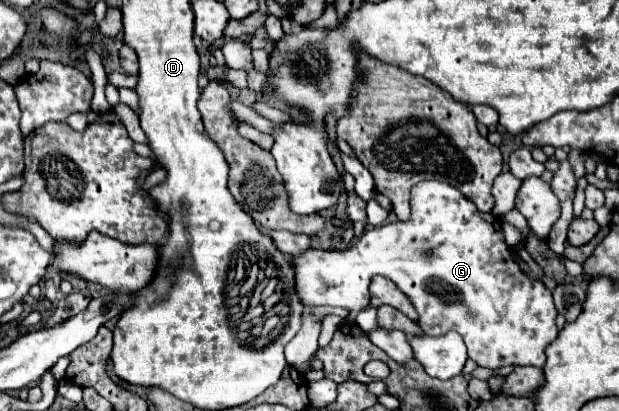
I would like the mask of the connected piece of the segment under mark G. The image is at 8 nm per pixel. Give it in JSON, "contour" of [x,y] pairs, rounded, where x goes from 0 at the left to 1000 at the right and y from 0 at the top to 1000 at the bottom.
{"contour":[[[679,440],[666,455],[666,479],[662,479],[662,504],[666,504],[666,523],[659,538],[637,538],[637,543],[624,543],[614,557],[604,552],[598,562],[591,562],[575,591],[569,591],[559,606],[498,606],[491,611],[491,620],[475,620],[468,625],[472,650],[475,650],[475,679],[478,679],[478,713],[485,718],[485,737],[491,747],[507,747],[507,742],[536,742],[536,747],[559,747],[565,752],[565,771],[559,781],[572,781],[572,771],[578,766],[578,757],[585,757],[588,747],[595,747],[595,693],[601,684],[604,669],[617,669],[627,674],[630,684],[637,684],[643,693],[643,703],[649,713],[659,718],[659,727],[666,732],[666,742],[672,747],[675,766],[679,766],[679,796],[688,815],[717,815],[717,805],[740,805],[750,820],[750,835],[756,844],[756,869],[763,878],[769,878],[775,893],[788,893],[788,898],[805,898],[805,893],[817,893],[817,888],[863,888],[863,893],[879,893],[882,883],[882,864],[879,849],[885,844],[885,835],[892,835],[892,825],[898,825],[901,815],[901,796],[898,796],[898,747],[892,737],[892,713],[879,698],[879,689],[872,679],[859,679],[853,674],[840,645],[837,630],[827,620],[827,606],[814,591],[814,572],[808,562],[808,533],[788,518],[779,518],[769,509],[769,499],[746,474],[746,465],[740,465],[737,455],[730,455],[727,445],[717,440]]]}

